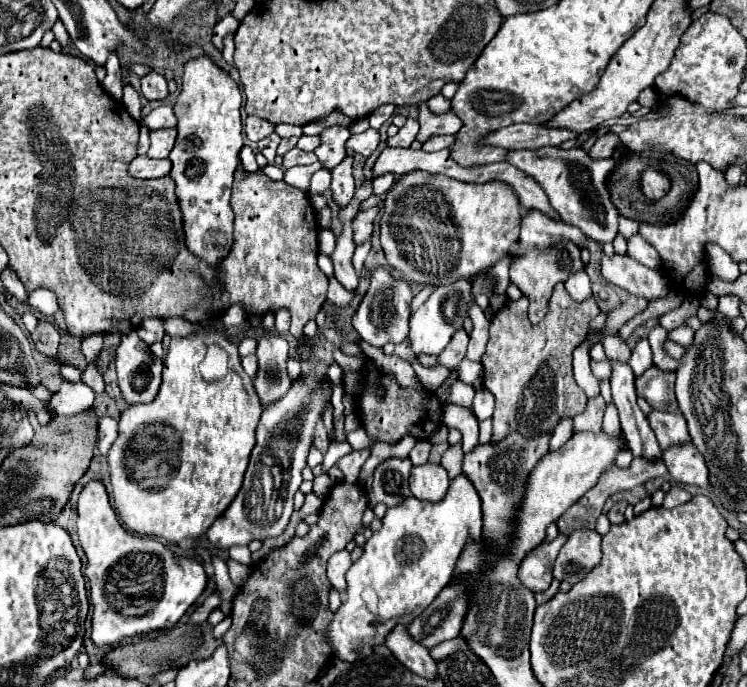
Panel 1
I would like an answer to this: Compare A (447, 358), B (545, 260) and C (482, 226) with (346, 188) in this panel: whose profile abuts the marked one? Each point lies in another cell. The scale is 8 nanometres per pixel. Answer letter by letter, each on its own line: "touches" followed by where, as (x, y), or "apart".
A: apart
B: apart
C: apart

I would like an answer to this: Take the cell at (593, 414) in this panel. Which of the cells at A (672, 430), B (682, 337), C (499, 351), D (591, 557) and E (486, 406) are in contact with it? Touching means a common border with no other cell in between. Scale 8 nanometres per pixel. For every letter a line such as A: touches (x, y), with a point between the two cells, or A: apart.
A: apart
B: apart
C: touches (582, 411)
D: apart
E: apart

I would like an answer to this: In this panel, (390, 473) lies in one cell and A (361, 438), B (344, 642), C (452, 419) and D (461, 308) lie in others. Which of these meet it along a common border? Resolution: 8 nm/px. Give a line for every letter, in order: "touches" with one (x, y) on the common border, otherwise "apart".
A: apart
B: touches (400, 502)
C: apart
D: apart

